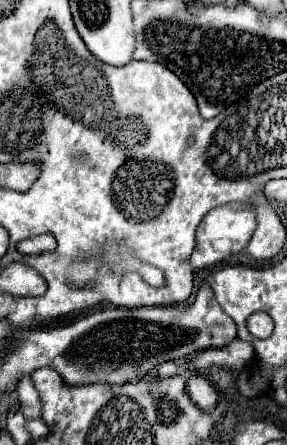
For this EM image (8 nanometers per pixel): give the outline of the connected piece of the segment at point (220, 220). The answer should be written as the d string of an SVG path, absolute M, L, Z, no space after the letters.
M227 203L223 207L211 209L197 227L197 247L195 247L193 255L191 255L193 269L209 267L213 263L219 263L219 261L239 253L247 245L247 241L251 239L255 227L257 227L257 223L255 223L255 213L253 213L251 205Z

